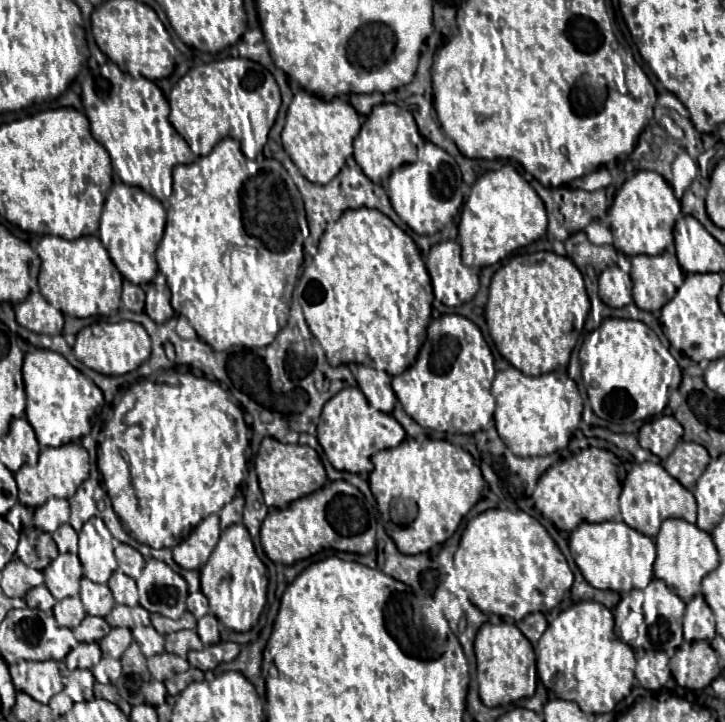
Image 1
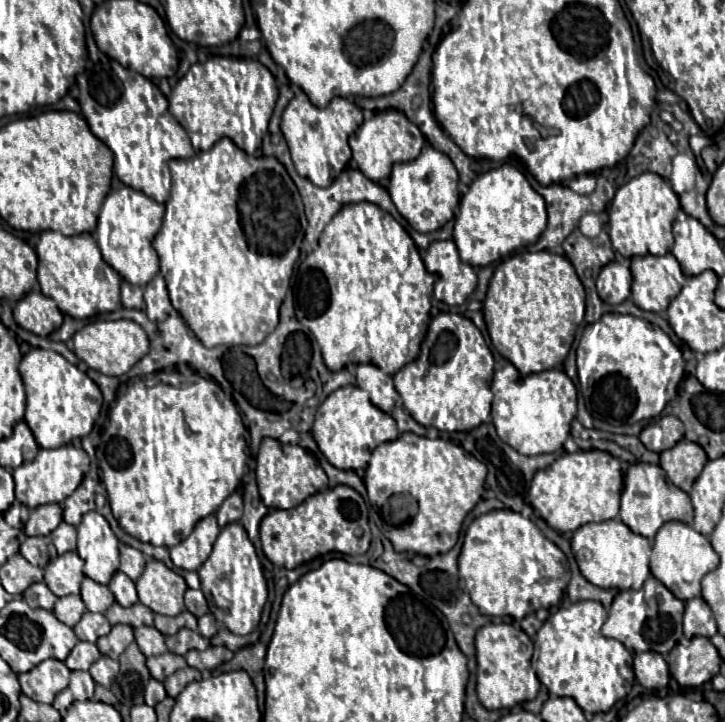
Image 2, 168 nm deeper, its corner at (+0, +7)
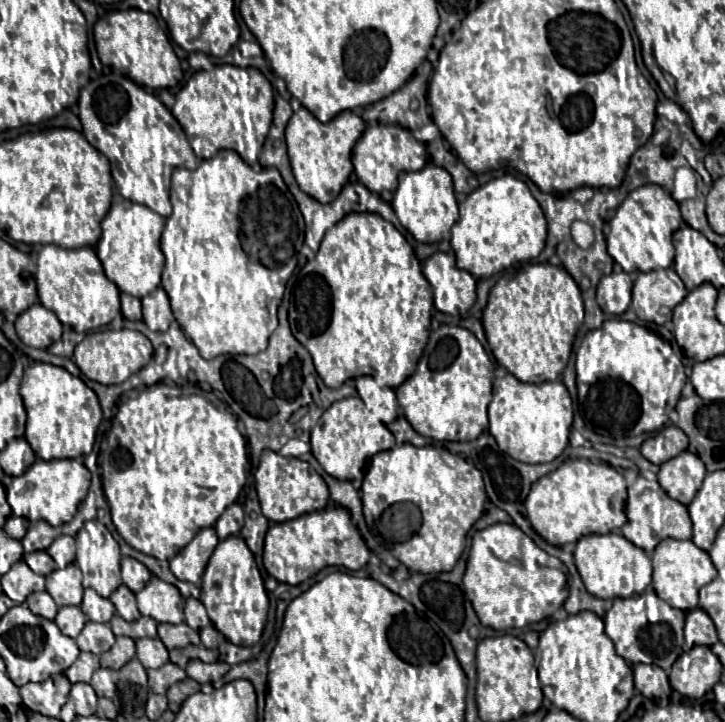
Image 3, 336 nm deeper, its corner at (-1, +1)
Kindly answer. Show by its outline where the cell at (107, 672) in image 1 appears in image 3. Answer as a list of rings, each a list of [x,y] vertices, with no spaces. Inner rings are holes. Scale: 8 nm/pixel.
[[[98,669],[90,681],[96,695],[108,699],[112,699],[112,695],[116,693],[116,683],[118,683],[118,671],[114,669]]]

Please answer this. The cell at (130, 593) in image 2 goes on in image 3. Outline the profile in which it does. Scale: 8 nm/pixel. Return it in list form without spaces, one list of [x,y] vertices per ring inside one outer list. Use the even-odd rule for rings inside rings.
[[[120,585],[112,595],[110,595],[110,601],[114,603],[116,607],[116,613],[124,619],[124,621],[136,621],[140,617],[140,611],[136,607],[136,595],[126,587],[126,585]]]

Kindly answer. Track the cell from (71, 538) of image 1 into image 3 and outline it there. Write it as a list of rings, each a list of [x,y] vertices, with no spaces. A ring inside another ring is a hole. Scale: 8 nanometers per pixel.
[[[58,535],[56,541],[46,549],[58,567],[66,567],[76,559],[76,541],[70,535]]]

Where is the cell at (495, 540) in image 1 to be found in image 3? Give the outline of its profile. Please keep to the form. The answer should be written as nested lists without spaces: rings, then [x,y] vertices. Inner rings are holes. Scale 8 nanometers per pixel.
[[[496,523],[472,537],[464,589],[484,627],[496,631],[526,627],[552,617],[564,605],[568,597],[566,567],[560,559],[536,547],[516,525]]]

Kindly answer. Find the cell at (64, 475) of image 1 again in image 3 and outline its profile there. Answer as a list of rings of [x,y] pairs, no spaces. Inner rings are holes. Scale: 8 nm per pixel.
[[[38,459],[24,475],[14,477],[6,487],[6,499],[12,513],[28,521],[46,521],[52,527],[60,527],[76,515],[78,505],[84,501],[90,487],[90,471],[76,459]]]

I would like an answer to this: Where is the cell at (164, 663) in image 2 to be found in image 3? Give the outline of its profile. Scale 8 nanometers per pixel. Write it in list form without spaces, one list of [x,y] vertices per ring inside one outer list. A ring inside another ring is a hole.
[[[166,663],[160,669],[150,669],[148,671],[148,685],[158,695],[166,695],[168,687],[182,681],[182,679],[186,679],[186,673],[184,673],[184,669],[180,669],[174,663]]]

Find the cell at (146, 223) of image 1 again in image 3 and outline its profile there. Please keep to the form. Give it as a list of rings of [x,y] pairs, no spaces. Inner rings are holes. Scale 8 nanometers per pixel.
[[[128,199],[114,203],[104,217],[102,237],[96,245],[96,255],[102,261],[106,277],[116,283],[122,293],[142,299],[160,285],[160,275],[164,267],[164,253],[160,253],[160,235],[164,229],[164,221],[166,219],[152,209]]]

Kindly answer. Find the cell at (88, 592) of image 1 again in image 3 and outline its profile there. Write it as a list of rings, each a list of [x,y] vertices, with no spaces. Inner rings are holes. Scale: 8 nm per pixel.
[[[84,589],[84,599],[80,609],[90,621],[96,621],[96,623],[108,623],[116,611],[110,599],[100,597],[94,589]]]

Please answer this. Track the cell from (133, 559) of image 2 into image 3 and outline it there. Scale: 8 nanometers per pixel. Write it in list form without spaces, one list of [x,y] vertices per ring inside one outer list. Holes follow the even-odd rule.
[[[122,557],[122,583],[132,589],[134,593],[138,593],[148,581],[150,581],[152,573],[136,559],[132,557]]]

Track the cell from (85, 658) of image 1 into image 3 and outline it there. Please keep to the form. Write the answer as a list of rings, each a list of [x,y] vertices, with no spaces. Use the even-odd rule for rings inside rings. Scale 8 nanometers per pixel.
[[[80,653],[80,657],[72,663],[72,667],[66,671],[66,677],[70,683],[88,683],[92,673],[100,667],[100,661],[94,653]]]

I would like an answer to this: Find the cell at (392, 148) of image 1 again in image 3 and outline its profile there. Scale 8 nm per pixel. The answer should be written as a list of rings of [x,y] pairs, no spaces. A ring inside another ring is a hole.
[[[378,123],[374,127],[368,127],[352,149],[352,165],[356,177],[372,193],[380,193],[384,189],[396,191],[398,175],[402,171],[420,171],[426,163],[428,163],[428,153],[424,143],[420,143],[408,129],[400,125]]]

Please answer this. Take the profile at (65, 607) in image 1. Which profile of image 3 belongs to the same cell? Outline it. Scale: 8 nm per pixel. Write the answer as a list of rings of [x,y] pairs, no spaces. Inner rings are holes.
[[[60,607],[54,623],[58,625],[58,629],[68,635],[68,637],[78,637],[78,633],[82,631],[82,627],[86,625],[86,615],[82,613],[80,607]]]

